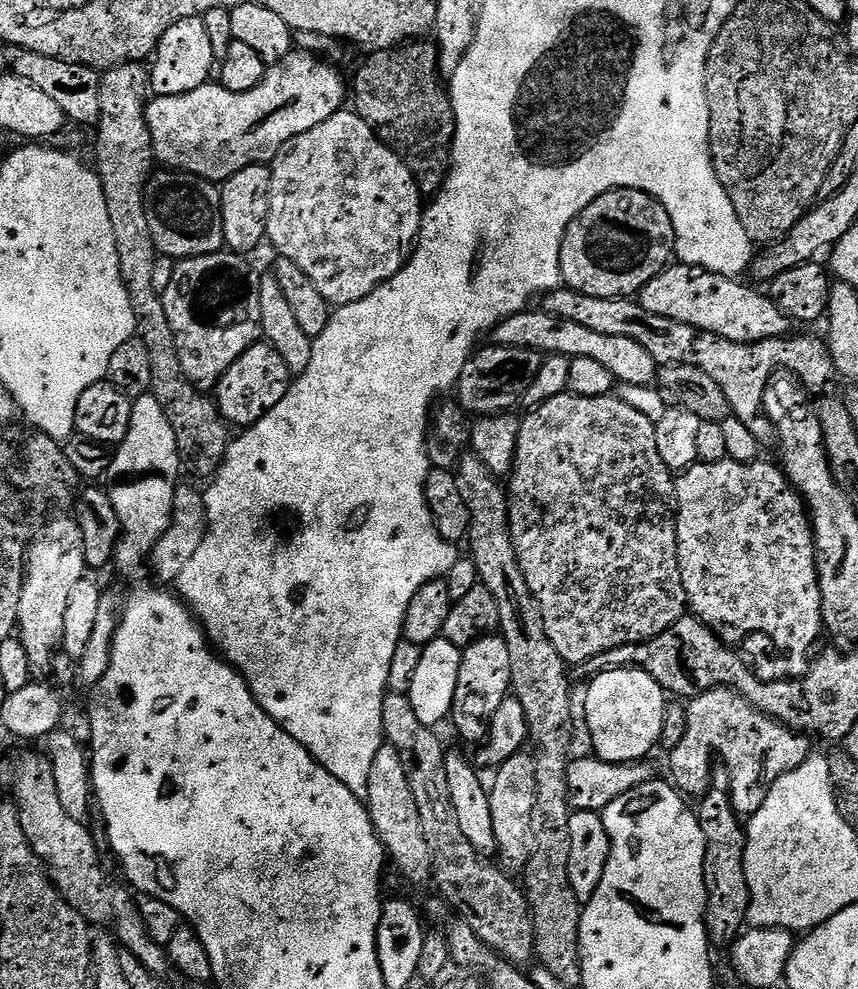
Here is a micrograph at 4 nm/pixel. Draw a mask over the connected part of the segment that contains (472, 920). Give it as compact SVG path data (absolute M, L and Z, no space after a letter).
M389 692L382 706L382 726L384 739L402 754L402 766L406 766L406 778L410 778L410 790L414 790L414 802L418 802L418 815L422 818L422 834L426 834L426 846L430 846L432 859L432 880L436 884L435 891L443 896L449 909L459 919L464 920L482 938L493 952L509 962L532 960L536 947L536 935L532 925L532 911L528 905L528 897L521 885L511 880L507 871L501 870L495 863L487 864L485 857L474 846L470 846L470 838L464 837L458 826L458 817L454 815L454 802L450 802L450 782L446 774L446 745L439 740L433 729L422 726L418 714L414 714L414 706L410 706L407 696L399 696Z

